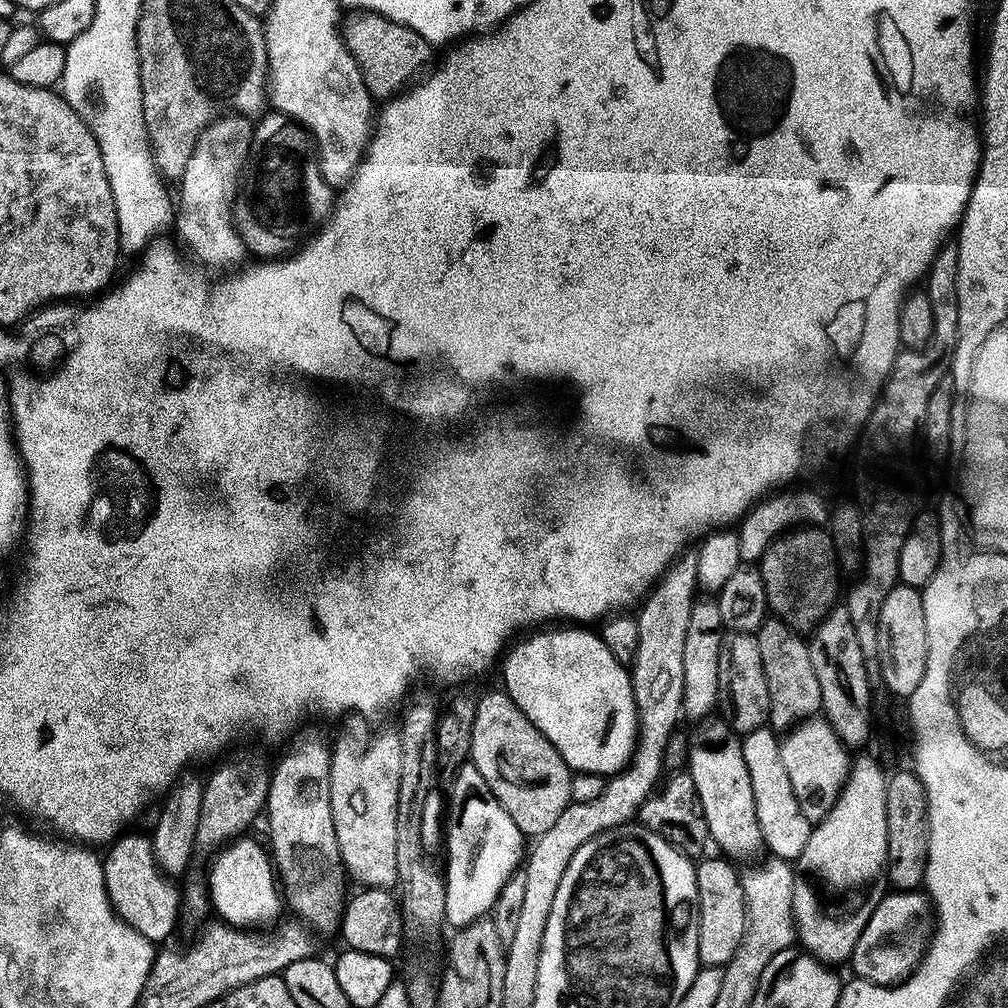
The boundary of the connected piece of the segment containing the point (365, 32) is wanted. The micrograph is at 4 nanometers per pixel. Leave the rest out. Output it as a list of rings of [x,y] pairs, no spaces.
[[[363,10],[349,11],[342,20],[342,35],[346,46],[350,50],[350,54],[354,58],[354,62],[358,62],[360,73],[368,87],[368,93],[380,102],[403,92],[433,63],[433,45],[428,44],[426,38],[422,38],[422,34],[410,30],[410,26],[402,26],[390,18],[379,16],[376,12],[366,12]]]

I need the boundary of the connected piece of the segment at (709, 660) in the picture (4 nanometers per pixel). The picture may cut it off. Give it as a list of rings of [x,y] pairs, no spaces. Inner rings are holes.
[[[700,598],[693,603],[690,610],[690,622],[686,626],[686,647],[682,649],[682,702],[685,717],[711,717],[720,699],[718,666],[720,665],[720,651],[726,639],[725,633],[722,631],[724,623],[722,614],[718,614],[715,599],[704,599],[708,600]]]

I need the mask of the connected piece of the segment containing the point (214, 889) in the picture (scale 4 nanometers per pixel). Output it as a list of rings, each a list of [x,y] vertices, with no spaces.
[[[237,838],[215,853],[216,861],[206,875],[206,883],[211,907],[217,912],[215,915],[235,928],[252,930],[257,927],[255,924],[275,925],[281,919],[282,896],[269,849],[248,839]]]

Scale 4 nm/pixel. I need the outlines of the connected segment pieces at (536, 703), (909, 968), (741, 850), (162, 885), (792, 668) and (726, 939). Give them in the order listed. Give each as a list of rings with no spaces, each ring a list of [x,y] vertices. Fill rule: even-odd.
[[[548,626],[520,638],[525,640],[517,639],[517,644],[513,643],[507,649],[502,660],[502,688],[516,703],[518,710],[522,710],[522,714],[526,714],[526,718],[530,718],[530,722],[546,734],[573,773],[593,772],[608,778],[628,767],[632,752],[636,749],[638,729],[632,677],[629,669],[620,664],[610,650],[606,650],[606,642],[602,642],[600,635],[595,631],[587,632],[584,628],[587,627]]]
[[[889,891],[876,903],[866,930],[862,930],[854,946],[850,961],[856,971],[853,973],[872,986],[896,986],[907,981],[924,958],[933,924],[934,908],[923,891]]]
[[[712,718],[701,724],[704,725],[692,736],[696,745],[688,752],[686,771],[694,778],[694,786],[698,786],[698,798],[702,798],[711,843],[717,844],[725,852],[721,852],[725,857],[737,856],[744,860],[764,848],[754,786],[750,786],[750,770],[746,770],[744,746],[741,737],[723,719]]]
[[[121,835],[109,845],[105,851],[103,866],[103,878],[106,880],[107,896],[111,906],[128,925],[138,930],[153,944],[165,943],[174,930],[182,908],[182,896],[178,888],[174,888],[173,881],[162,875],[153,854],[151,839],[142,836]]]
[[[779,618],[765,619],[755,637],[758,651],[762,653],[762,666],[766,666],[766,686],[770,686],[768,724],[776,730],[791,730],[797,724],[813,719],[825,701],[814,675],[814,666],[810,666],[807,639]]]
[[[704,858],[696,864],[698,882],[698,954],[701,965],[718,968],[730,962],[738,950],[744,930],[748,927],[748,911],[744,905],[744,886],[741,873],[731,868],[729,861]]]

